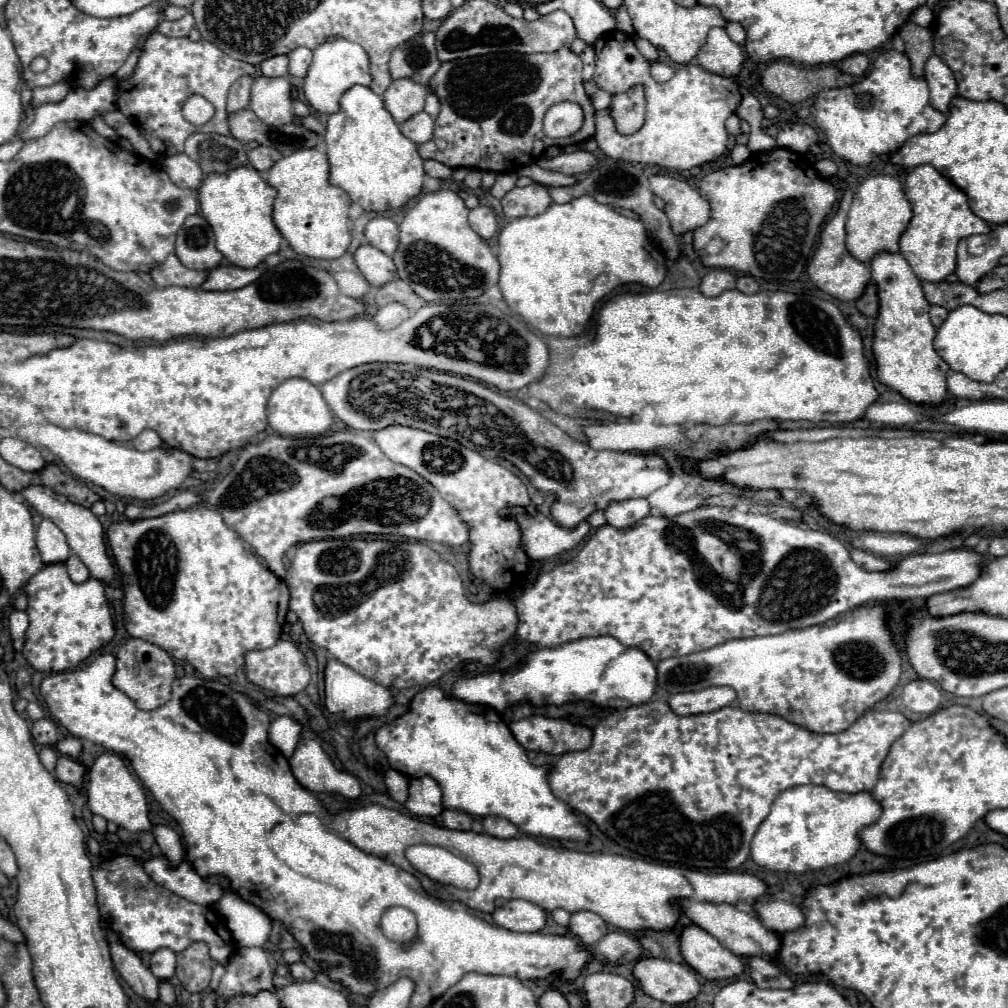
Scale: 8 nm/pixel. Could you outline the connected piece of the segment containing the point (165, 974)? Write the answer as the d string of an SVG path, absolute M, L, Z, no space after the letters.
M160 948L150 956L150 972L158 980L170 980L176 970L176 954L170 948Z

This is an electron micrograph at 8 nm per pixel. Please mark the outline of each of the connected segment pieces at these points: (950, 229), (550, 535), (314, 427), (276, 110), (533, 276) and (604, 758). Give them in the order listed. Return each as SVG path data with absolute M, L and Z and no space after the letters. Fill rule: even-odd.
M928 164L916 166L906 176L904 194L908 196L914 214L900 238L900 254L922 282L942 282L956 268L958 242L972 234L988 234L990 226L970 210L966 194Z
M514 508L504 510L502 514L504 516L512 514L512 518L518 520L522 528L524 550L532 560L546 560L550 556L570 552L590 534L588 522L578 524L574 530L564 530L540 512L536 516L528 516L522 508Z
M304 378L284 380L268 400L270 428L282 436L320 436L332 426L332 412L322 398L322 392Z
M258 76L252 84L250 110L268 126L284 126L292 122L292 100L290 100L290 78L268 78Z
M590 196L574 198L568 204L550 204L546 212L532 218L506 218L503 210L503 218L496 218L496 222L498 230L486 242L502 266L498 282L502 296L512 312L520 314L524 322L528 322L532 328L540 330L546 336L578 336L588 328L596 304L610 292L630 283L654 288L660 286L666 276L664 256L648 238L644 224L636 218L618 214L606 204L598 204Z
M652 700L636 708L616 710L600 720L594 728L594 740L590 748L560 756L550 772L550 788L558 800L566 802L572 810L588 816L610 840L642 858L694 870L734 870L750 856L750 842L780 792L800 784L818 784L836 792L850 794L872 790L888 748L896 738L902 736L908 726L910 720L904 714L868 710L860 720L856 720L856 724L852 724L852 728L840 734L814 734L804 728L796 728L786 720L780 720L780 716L742 712L734 706L720 708L708 714L676 716L666 702ZM692 746L706 746L714 750L704 748L702 752L708 754L696 758L694 754L682 750ZM742 754L752 754L752 770L750 758L742 760ZM730 770L738 772L734 772L734 782L724 780L724 774ZM680 814L694 824L680 824ZM720 818L730 818L732 822L716 822Z

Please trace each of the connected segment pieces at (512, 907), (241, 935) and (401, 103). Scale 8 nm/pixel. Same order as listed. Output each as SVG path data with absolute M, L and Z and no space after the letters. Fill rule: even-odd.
M508 900L492 912L492 920L510 932L538 932L546 922L546 912L526 900Z
M234 892L224 894L214 904L214 908L224 918L226 928L230 930L232 940L238 948L262 946L268 940L272 920L268 920L268 916L264 916L264 912L260 912L260 908L256 908L254 904L240 900L240 896L236 896Z
M400 78L400 80L394 80L384 92L384 106L392 114L394 122L402 124L414 114L424 110L426 94L428 94L426 86L408 78Z

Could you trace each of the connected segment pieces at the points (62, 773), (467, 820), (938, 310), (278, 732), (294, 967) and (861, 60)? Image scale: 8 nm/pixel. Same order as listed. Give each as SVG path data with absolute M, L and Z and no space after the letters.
M60 756L56 764L56 778L64 784L72 784L76 788L82 788L86 784L86 766L70 756Z
M444 810L442 822L444 822L446 828L452 828L452 830L470 830L472 818L466 812L460 812L460 810Z
M930 306L930 320L936 328L940 328L944 324L944 320L948 318L948 310L942 306Z
M278 716L270 724L270 740L286 758L290 758L294 748L296 748L296 744L298 744L300 730L302 730L302 726L294 718Z
M302 962L290 964L290 974L292 974L292 978L296 978L296 980L312 980L312 978L314 978L314 972L312 972L306 964L302 964Z
M856 54L856 56L848 56L840 62L840 70L852 76L862 76L868 68L868 58L864 54Z

